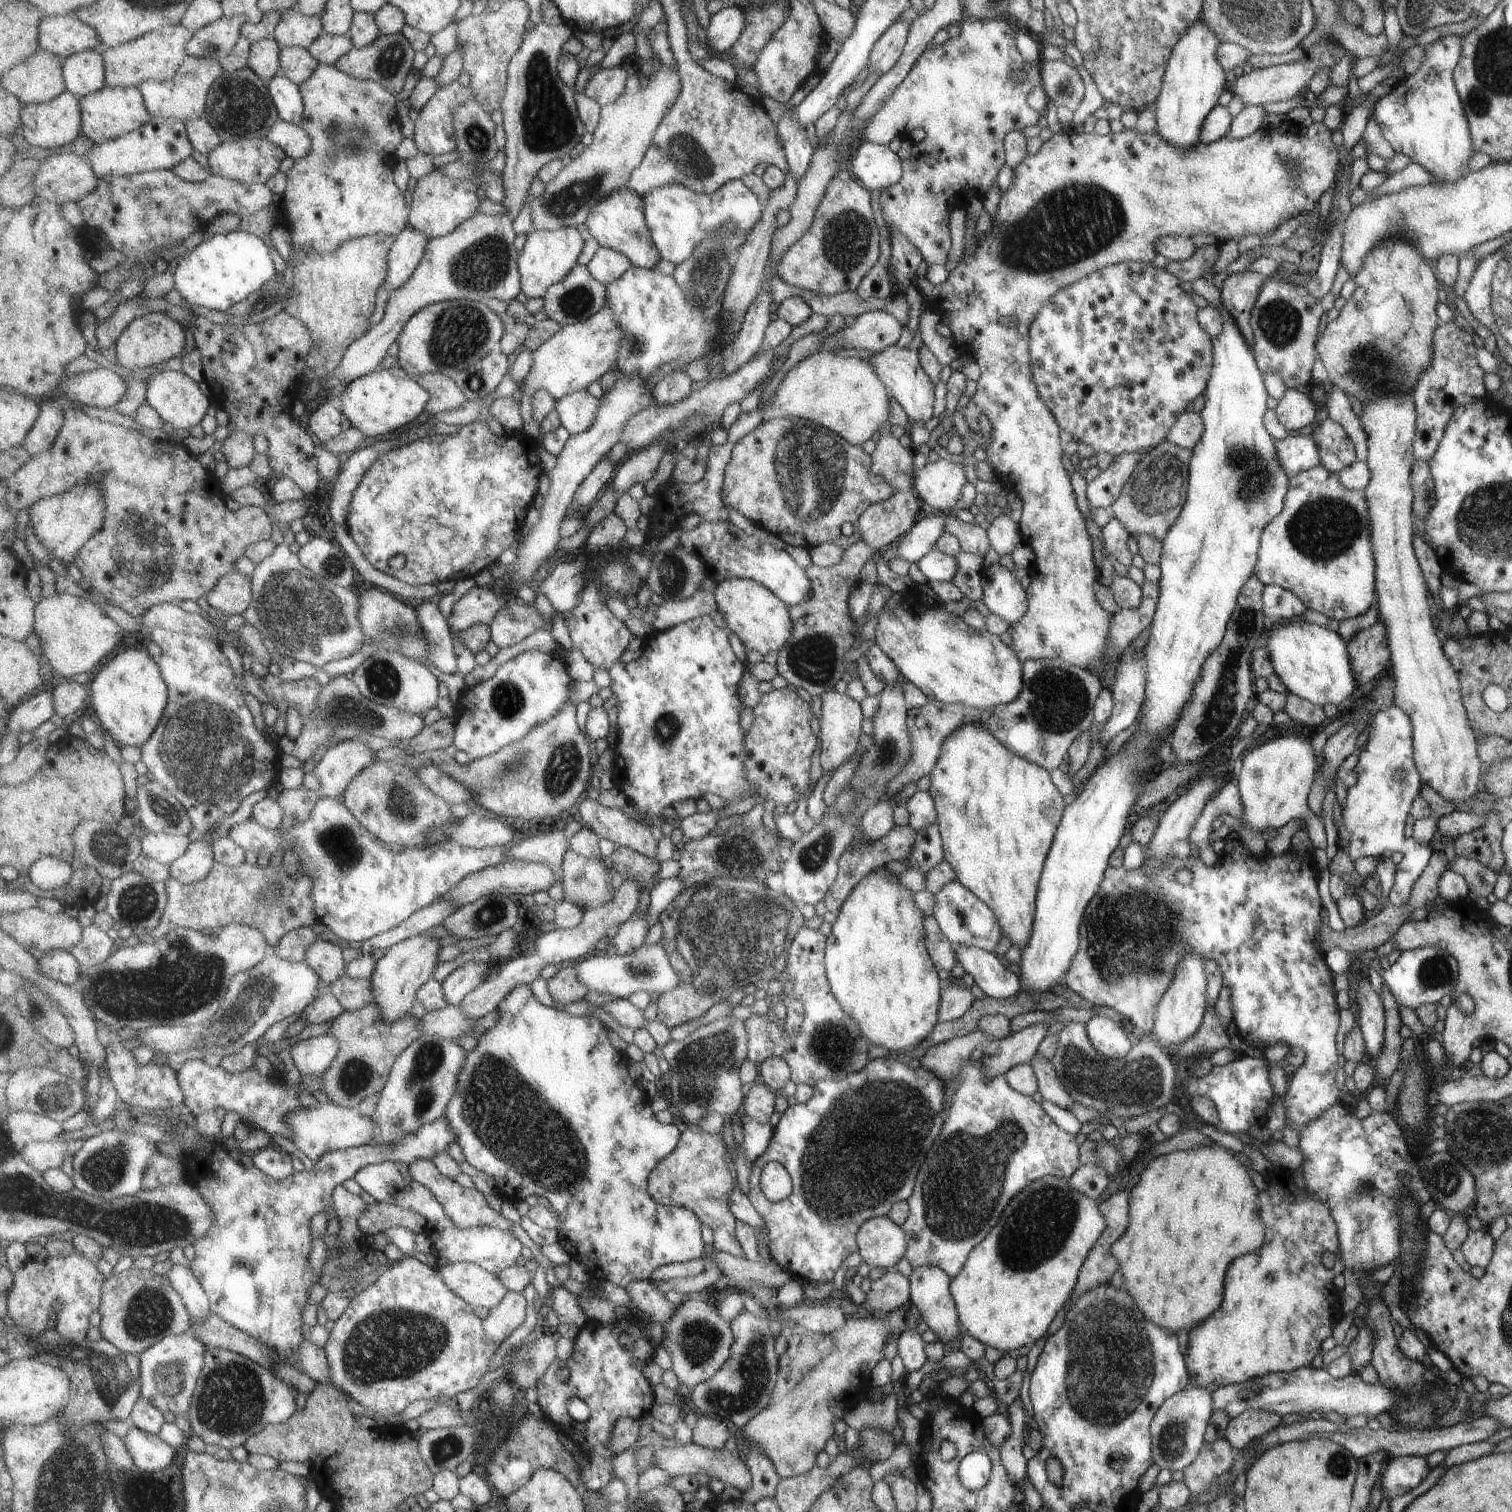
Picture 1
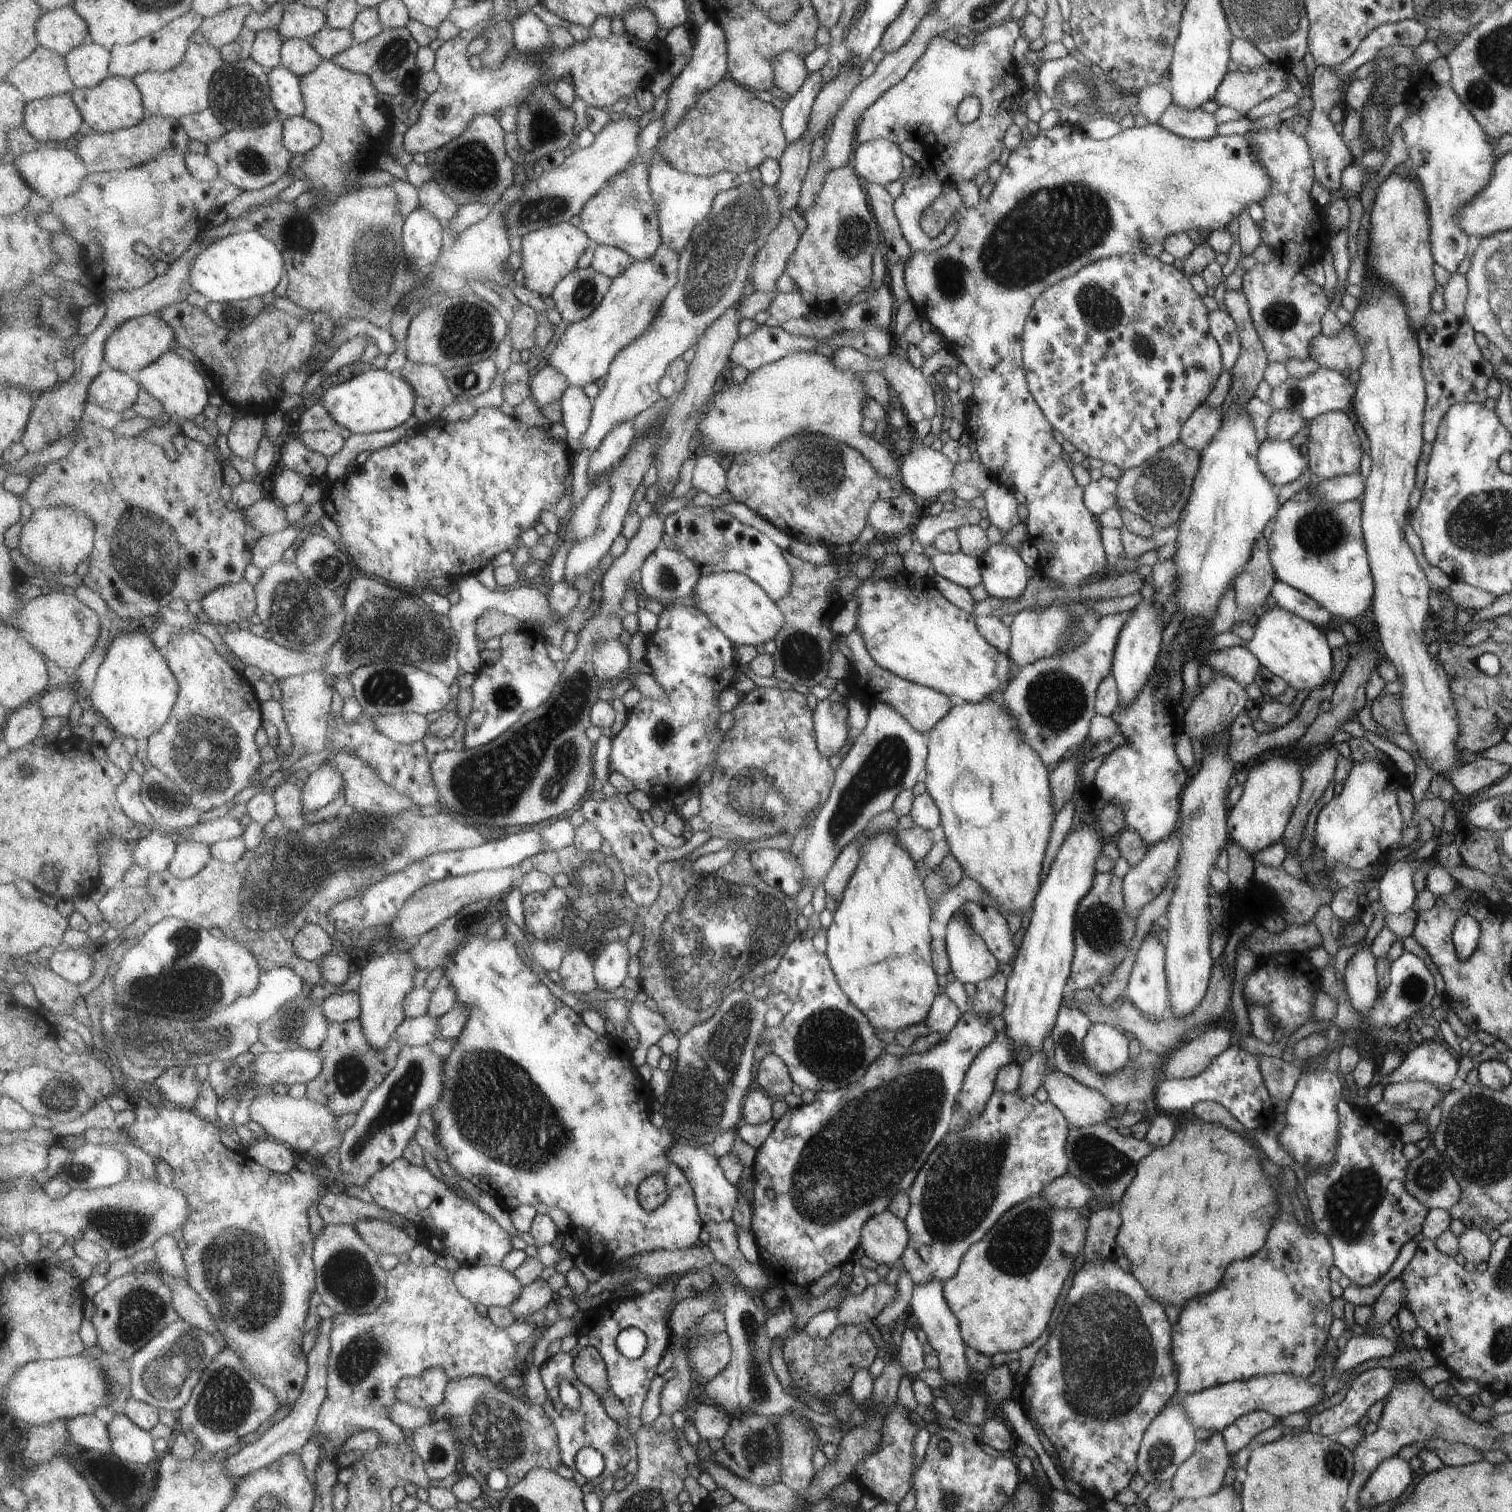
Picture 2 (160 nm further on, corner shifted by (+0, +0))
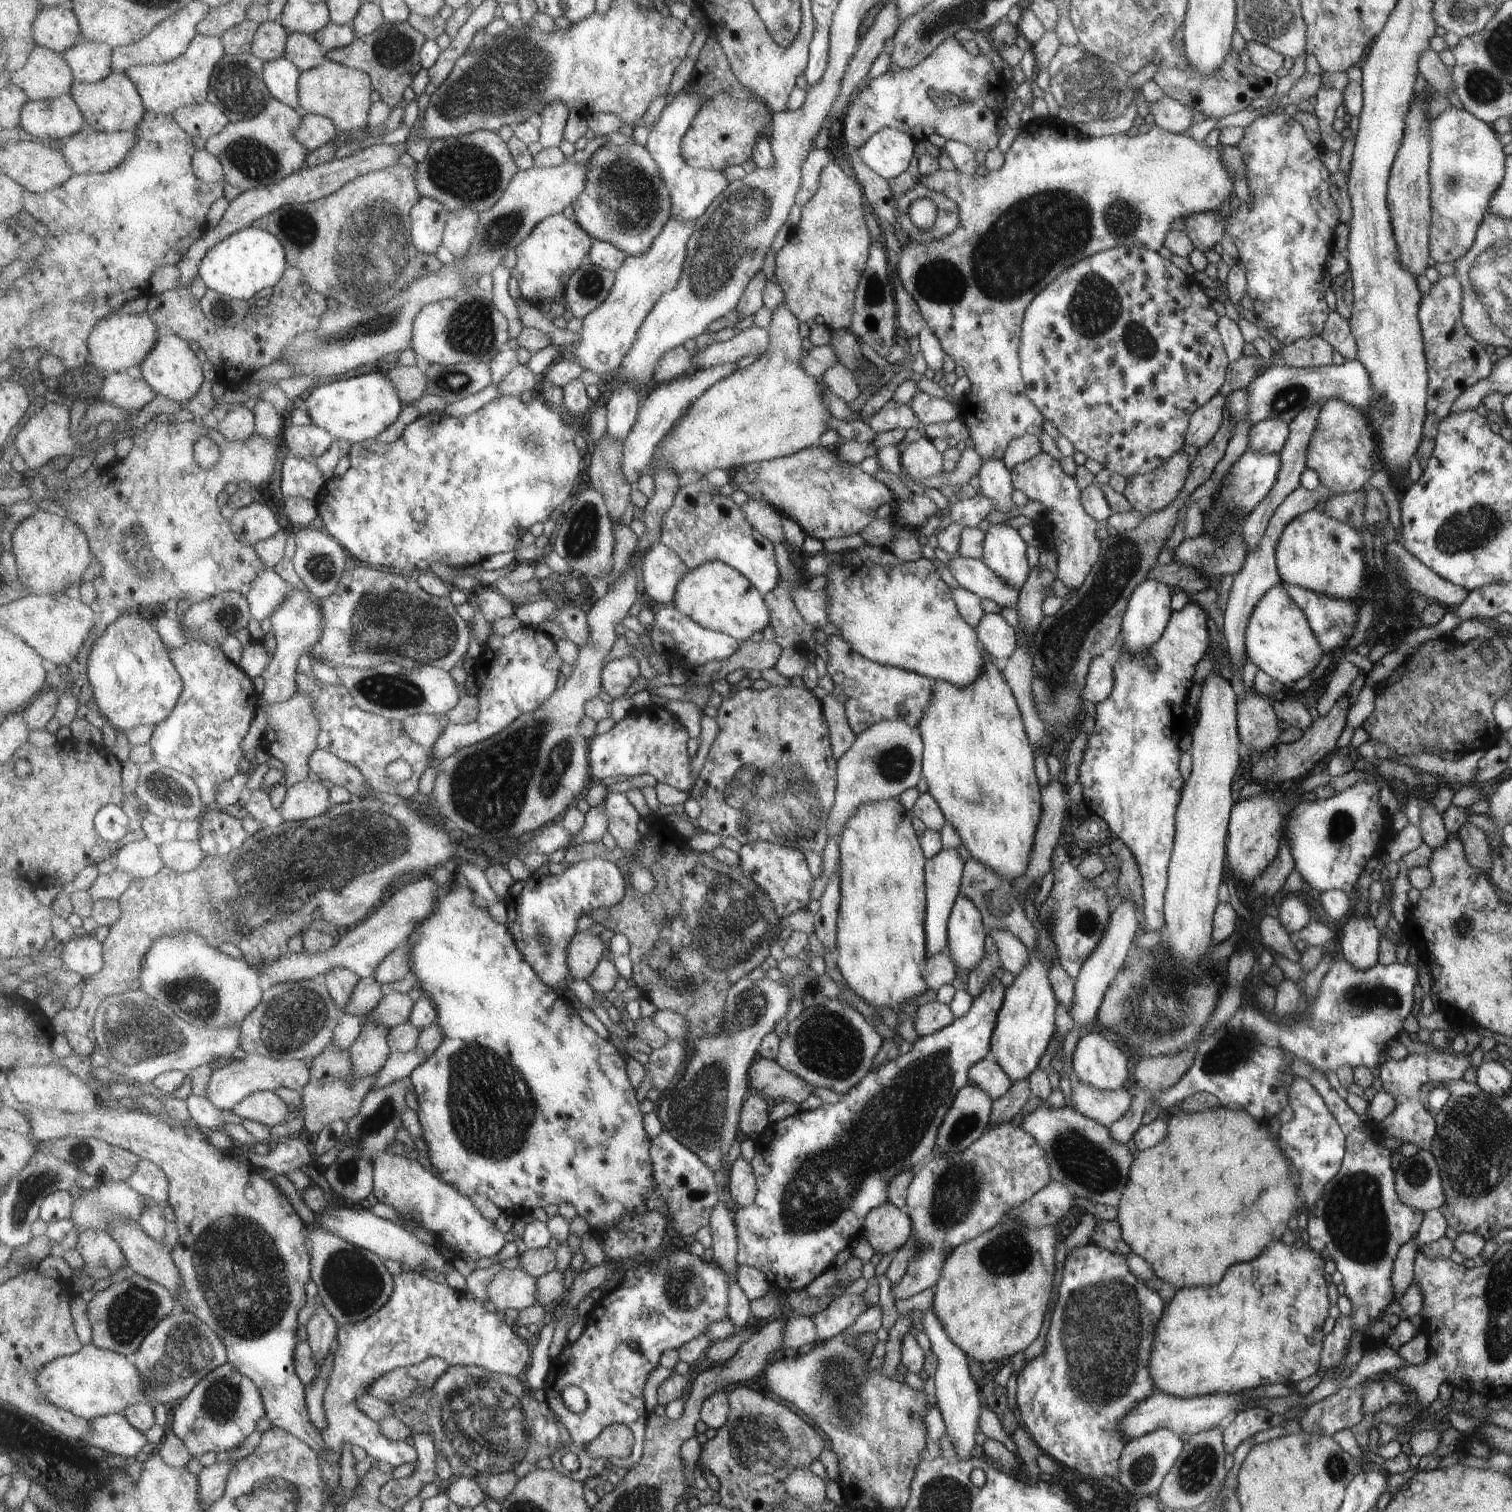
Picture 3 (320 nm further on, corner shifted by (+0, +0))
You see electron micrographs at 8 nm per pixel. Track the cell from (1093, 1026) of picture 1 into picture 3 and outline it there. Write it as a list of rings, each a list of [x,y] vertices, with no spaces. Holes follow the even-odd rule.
[[[1097,1029],[1080,1036],[1071,1054],[1071,1072],[1085,1086],[1114,1091],[1127,1080],[1127,1058]]]

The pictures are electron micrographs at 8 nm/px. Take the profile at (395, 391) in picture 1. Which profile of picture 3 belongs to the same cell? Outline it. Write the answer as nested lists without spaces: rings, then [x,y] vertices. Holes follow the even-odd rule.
[[[376,372],[320,385],[310,391],[304,404],[313,424],[352,444],[376,439],[393,425],[402,413],[401,401],[395,383],[385,373]]]

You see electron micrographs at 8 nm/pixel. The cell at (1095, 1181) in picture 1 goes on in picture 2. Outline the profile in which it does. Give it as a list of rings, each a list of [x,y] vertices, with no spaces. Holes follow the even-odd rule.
[[[1063,1174],[1054,1178],[1038,1196],[1045,1199],[1055,1209],[1079,1210],[1092,1196],[1092,1192],[1078,1178]]]

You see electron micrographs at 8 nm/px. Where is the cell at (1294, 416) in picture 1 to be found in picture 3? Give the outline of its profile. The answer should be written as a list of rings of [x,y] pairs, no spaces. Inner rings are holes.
[[[1265,419],[1252,424],[1248,434],[1248,446],[1252,451],[1271,454],[1278,453],[1287,440],[1286,422]]]

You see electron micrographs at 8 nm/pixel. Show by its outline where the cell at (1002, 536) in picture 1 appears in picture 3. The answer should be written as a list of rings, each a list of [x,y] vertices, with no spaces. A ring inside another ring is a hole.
[[[987,457],[981,461],[977,475],[980,478],[980,492],[985,495],[995,510],[1009,510],[1011,501],[1010,470],[1004,465],[1002,459]]]

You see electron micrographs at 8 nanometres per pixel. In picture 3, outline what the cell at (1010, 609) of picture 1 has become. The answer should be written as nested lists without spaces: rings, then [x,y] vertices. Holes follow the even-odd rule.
[[[990,523],[982,544],[982,561],[1017,590],[1026,580],[1025,544],[1015,528],[1005,523]]]

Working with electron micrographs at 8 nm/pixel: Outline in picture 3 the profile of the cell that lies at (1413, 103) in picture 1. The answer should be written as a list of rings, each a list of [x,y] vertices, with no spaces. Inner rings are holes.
[[[1451,106],[1434,119],[1428,120],[1428,135],[1431,189],[1430,255],[1435,262],[1452,263],[1462,257],[1473,244],[1478,226],[1485,219],[1488,204],[1502,184],[1506,155],[1499,143],[1499,135],[1493,127],[1481,122],[1465,109]]]

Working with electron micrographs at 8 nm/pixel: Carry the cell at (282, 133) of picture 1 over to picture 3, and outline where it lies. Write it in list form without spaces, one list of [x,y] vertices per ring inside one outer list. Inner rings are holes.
[[[304,112],[301,126],[295,131],[294,137],[311,152],[327,142],[331,143],[337,135],[338,128],[332,118]]]

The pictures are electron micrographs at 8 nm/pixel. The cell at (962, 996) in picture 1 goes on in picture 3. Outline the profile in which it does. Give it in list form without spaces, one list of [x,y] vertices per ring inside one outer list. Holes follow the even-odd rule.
[[[935,999],[920,1004],[912,1016],[915,1032],[919,1037],[937,1032],[944,1026],[950,1025],[955,1020],[951,1014],[950,1006],[941,1004]]]

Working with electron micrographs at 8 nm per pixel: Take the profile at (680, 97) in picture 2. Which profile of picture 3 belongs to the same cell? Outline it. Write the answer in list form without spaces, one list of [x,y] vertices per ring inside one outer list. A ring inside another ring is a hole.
[[[694,82],[687,85],[677,93],[676,98],[669,106],[664,107],[661,116],[653,124],[647,148],[658,162],[660,173],[670,190],[672,200],[672,217],[682,219],[698,219],[706,213],[707,208],[723,190],[729,186],[729,180],[723,171],[696,169],[683,156],[683,138],[686,137],[691,123],[701,110],[702,97],[696,92]]]

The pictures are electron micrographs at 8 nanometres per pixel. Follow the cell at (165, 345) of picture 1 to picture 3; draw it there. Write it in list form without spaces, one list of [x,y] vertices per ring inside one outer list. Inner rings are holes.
[[[111,313],[94,326],[94,330],[88,338],[89,362],[95,366],[99,374],[104,375],[121,373],[128,368],[141,366],[158,343],[161,333],[156,322],[153,322],[147,313]]]

